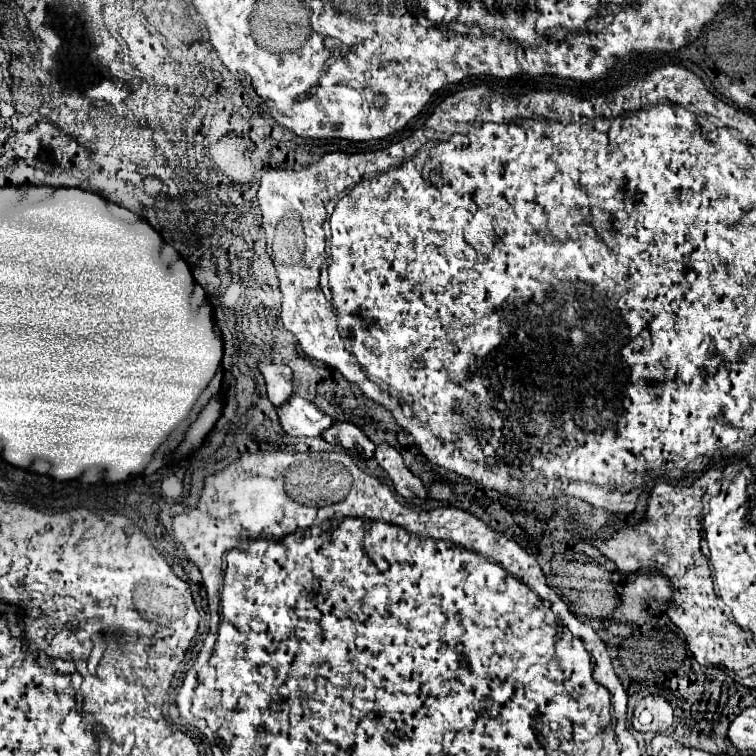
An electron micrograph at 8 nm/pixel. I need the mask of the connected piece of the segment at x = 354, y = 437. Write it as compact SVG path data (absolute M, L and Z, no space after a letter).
M333 422L321 436L325 442L355 452L361 458L373 458L375 444L351 422Z

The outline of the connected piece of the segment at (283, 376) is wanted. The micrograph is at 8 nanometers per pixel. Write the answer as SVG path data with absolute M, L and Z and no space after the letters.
M257 364L259 372L265 378L265 386L267 386L267 398L279 406L283 404L283 400L287 400L287 396L293 394L291 386L293 386L293 374L291 368L285 364Z

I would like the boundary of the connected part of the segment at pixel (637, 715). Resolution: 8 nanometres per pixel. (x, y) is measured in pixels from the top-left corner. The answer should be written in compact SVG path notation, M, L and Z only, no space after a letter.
M645 696L633 710L633 728L639 732L665 732L673 724L673 708L663 696Z

